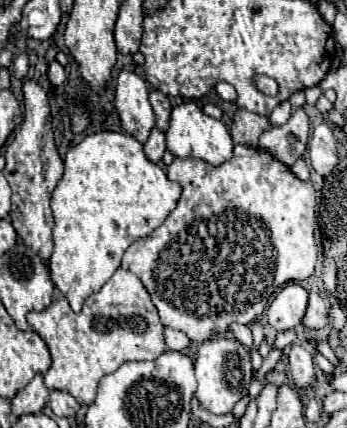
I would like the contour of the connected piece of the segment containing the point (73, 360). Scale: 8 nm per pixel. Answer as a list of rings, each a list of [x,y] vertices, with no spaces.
[[[115,270],[105,286],[91,294],[81,314],[75,314],[65,298],[53,300],[43,312],[27,314],[29,326],[45,340],[53,364],[45,374],[49,390],[69,392],[81,406],[95,400],[97,384],[127,360],[153,360],[165,350],[163,324],[143,282],[129,270]]]

